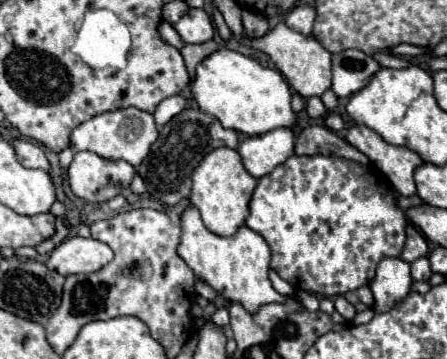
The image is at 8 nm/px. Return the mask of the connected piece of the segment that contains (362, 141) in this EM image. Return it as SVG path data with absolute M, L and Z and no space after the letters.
M365 125L351 127L347 131L347 141L355 149L365 153L375 167L379 167L379 171L389 179L389 183L397 189L399 195L413 197L417 193L413 173L417 167L423 165L417 153L409 151L407 147L385 143L381 135L377 135Z

